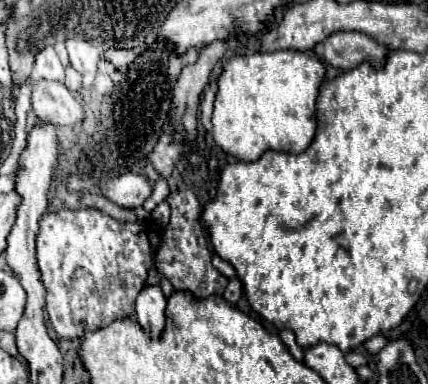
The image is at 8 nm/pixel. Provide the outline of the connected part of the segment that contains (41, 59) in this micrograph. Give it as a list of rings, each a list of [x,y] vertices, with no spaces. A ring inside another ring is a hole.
[[[47,46],[37,54],[31,78],[45,78],[45,80],[55,80],[55,82],[65,82],[65,68],[63,68],[55,48]]]

